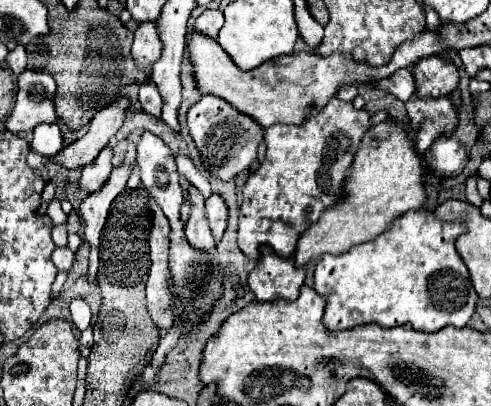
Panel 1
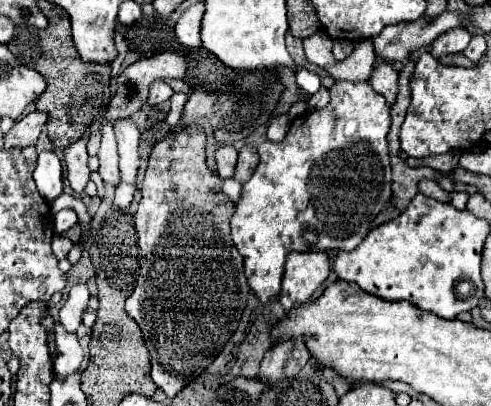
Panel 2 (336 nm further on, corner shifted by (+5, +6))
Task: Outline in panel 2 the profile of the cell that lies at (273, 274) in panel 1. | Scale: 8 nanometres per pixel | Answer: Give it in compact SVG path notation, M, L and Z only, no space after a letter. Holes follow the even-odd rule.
M291 252L285 262L281 306L289 312L305 304L331 272L327 252Z

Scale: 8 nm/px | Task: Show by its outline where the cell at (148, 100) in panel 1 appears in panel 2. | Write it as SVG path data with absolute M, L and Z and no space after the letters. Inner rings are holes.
M157 80L157 82L151 84L151 90L149 90L149 98L147 98L147 102L149 102L151 106L157 106L157 104L169 100L173 94L175 94L175 92L171 90L171 86L167 86L163 80Z

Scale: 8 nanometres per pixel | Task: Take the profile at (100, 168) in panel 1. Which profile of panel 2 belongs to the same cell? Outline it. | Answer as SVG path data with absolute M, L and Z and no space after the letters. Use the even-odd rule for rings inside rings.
M77 140L71 146L67 146L63 150L63 160L65 160L65 168L67 168L67 180L71 184L71 188L75 192L83 192L87 182L89 182L89 166L87 166L87 148L85 148L85 140Z

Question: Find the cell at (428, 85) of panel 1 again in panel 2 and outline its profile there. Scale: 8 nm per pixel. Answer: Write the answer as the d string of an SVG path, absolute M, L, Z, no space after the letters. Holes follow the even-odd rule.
M447 30L443 32L435 42L433 42L433 50L431 54L435 58L439 56L445 56L445 54L457 54L457 52L463 52L463 48L469 44L471 40L471 34L467 30Z

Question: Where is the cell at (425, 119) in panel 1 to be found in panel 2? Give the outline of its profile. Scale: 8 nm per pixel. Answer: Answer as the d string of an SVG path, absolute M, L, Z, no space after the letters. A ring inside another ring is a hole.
M383 62L379 66L373 68L371 76L369 76L369 84L387 98L387 104L391 106L397 98L397 70L389 64L389 62Z

